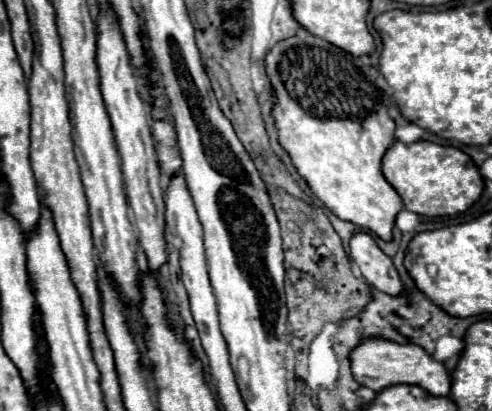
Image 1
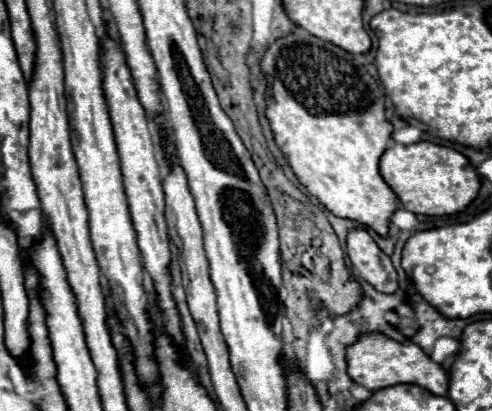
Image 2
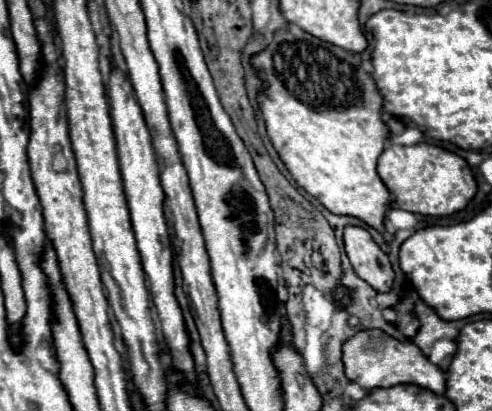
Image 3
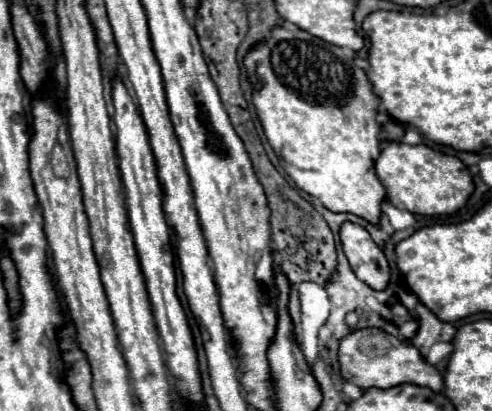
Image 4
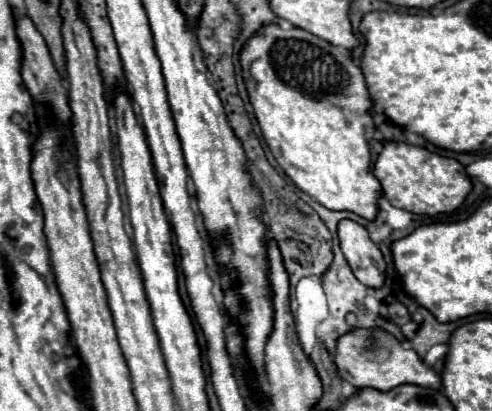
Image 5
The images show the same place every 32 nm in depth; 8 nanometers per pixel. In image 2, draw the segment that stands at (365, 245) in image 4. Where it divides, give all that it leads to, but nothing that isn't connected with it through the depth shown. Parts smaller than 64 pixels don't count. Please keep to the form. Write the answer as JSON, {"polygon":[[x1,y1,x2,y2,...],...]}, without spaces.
{"polygon":[[352,228,346,236,346,250,352,266,356,266,360,278,372,284,378,292,392,294,398,288,396,270,390,258,378,248,372,236,364,228]]}

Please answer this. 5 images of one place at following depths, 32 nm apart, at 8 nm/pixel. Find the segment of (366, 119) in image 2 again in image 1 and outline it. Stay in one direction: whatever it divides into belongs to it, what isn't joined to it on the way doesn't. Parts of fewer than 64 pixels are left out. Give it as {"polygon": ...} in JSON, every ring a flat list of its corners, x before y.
{"polygon":[[302,28,296,36,276,42,266,54,264,64,274,90,270,114,278,130,278,142,288,152,296,172,304,178,312,194,338,218,354,222,382,240,392,240,392,226,396,214,402,210,402,198,382,176,382,156,394,142,396,126,388,116,390,88,380,72]]}

